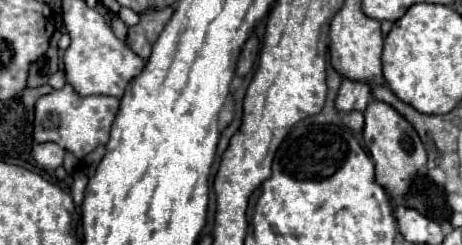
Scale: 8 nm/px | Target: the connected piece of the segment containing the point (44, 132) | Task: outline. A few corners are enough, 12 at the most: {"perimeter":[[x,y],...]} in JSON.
{"perimeter":[[70,84],[36,102],[34,140],[76,158],[108,142],[120,100]]}

